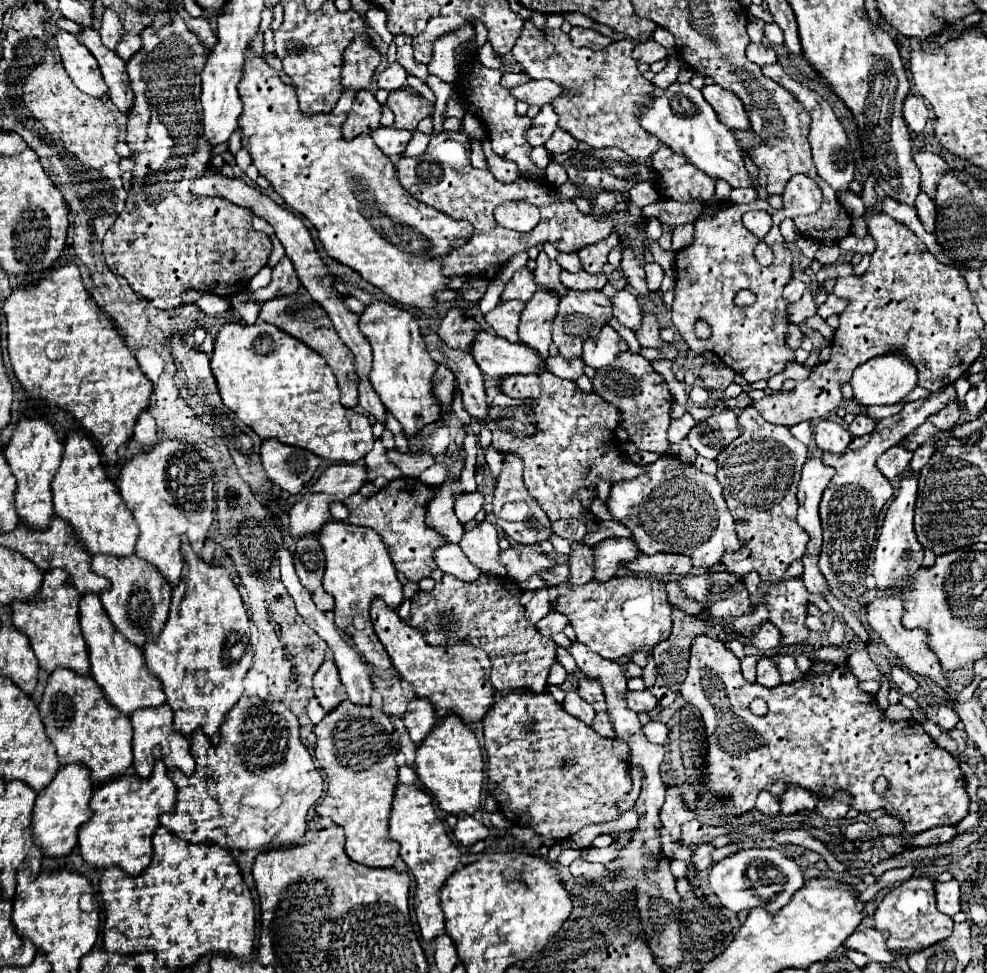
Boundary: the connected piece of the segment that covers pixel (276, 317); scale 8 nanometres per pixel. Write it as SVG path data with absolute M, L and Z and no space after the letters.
M294 293L294 295L282 297L282 299L276 297L272 301L266 301L266 303L262 303L260 319L266 321L266 323L276 325L284 333L296 337L298 341L306 343L312 351L316 351L320 357L324 357L326 363L332 367L336 379L338 379L338 387L340 387L340 393L342 393L342 405L348 407L348 409L354 409L358 405L358 389L356 389L358 387L358 375L354 371L354 355L344 345L344 341L338 339L338 333L334 331L334 325L328 319L326 311L320 305L316 305L312 301L312 297Z

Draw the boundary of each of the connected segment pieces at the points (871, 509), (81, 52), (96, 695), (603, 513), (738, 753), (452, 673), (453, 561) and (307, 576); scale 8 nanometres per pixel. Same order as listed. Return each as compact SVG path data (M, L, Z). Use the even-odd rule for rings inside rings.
M954 385L942 387L940 391L932 393L926 401L916 401L916 403L906 403L904 405L904 419L900 415L886 417L878 421L876 431L864 437L856 437L846 453L824 453L824 463L828 467L836 469L836 475L832 477L830 485L824 491L822 503L820 503L820 519L822 519L822 529L824 529L824 545L822 545L822 559L820 567L826 577L826 581L846 595L848 599L858 599L866 589L864 577L866 577L866 567L868 567L868 557L872 551L872 543L876 539L876 525L878 525L878 515L884 507L884 503L892 497L894 489L890 481L878 471L876 459L890 449L892 445L898 445L900 439L908 437L914 427L920 427L930 415L938 413L944 409L948 403L956 401L956 389Z
M58 31L56 41L58 41L60 55L62 55L62 65L66 67L74 85L82 93L92 95L92 97L106 95L108 87L102 79L100 67L98 67L94 55L82 43L78 43L76 35L66 33L66 31Z
M64 667L54 669L40 703L40 715L46 735L56 747L60 765L84 763L92 771L92 779L98 783L126 773L132 765L130 719L108 703L92 675L78 675Z
M598 497L592 499L592 503L590 503L590 511L592 511L592 515L594 515L598 521L608 521L608 519L612 519L612 515L610 515L608 509L606 509L606 503L600 501Z
M706 635L694 637L688 677L680 693L690 705L698 707L706 731L706 769L696 811L710 813L710 817L716 819L740 817L754 809L760 791L768 791L776 801L780 801L782 793L786 791L784 785L798 785L814 795L822 791L822 799L830 799L838 791L846 791L854 797L854 809L860 813L884 809L886 815L892 815L906 825L902 831L904 839L932 827L958 825L968 815L970 797L966 793L964 773L960 771L956 757L938 747L918 721L886 719L884 709L880 709L876 697L858 687L858 679L848 669L846 649L820 647L814 653L814 663L820 661L832 663L834 669L830 673L810 671L790 685L782 683L774 691L766 691L766 687L750 683L742 677L740 661L722 641L714 641ZM756 697L768 703L768 715L756 717L750 713L748 705ZM878 775L884 775L890 783L890 789L884 797L876 795L872 789L872 781Z
M374 599L370 617L378 639L390 655L392 667L398 671L400 679L412 685L416 697L424 697L432 703L438 719L458 715L464 723L476 723L486 717L486 713L494 705L494 687L490 683L492 663L482 649L470 647L470 643L432 647L424 641L418 629L404 623L394 609L382 603L382 599Z
M444 545L442 549L438 549L434 553L434 561L436 561L438 569L442 569L444 573L450 573L462 581L474 581L480 575L480 571L466 559L460 545Z
M316 535L300 537L294 551L294 567L300 577L300 583L310 591L312 601L320 611L334 609L334 597L322 589L322 575L324 575L324 551Z

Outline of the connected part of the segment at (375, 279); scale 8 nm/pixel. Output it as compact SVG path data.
M254 51L246 53L238 93L244 105L238 119L242 145L250 151L258 173L270 181L286 205L300 211L316 227L318 239L322 241L326 253L334 261L358 271L368 283L402 305L416 309L436 307L438 301L434 299L434 291L444 289L444 283L448 281L440 271L440 263L452 249L458 249L470 239L472 225L468 221L450 219L438 209L414 199L398 183L394 163L376 147L372 137L360 135L352 141L346 141L342 137L342 122L347 114L302 115L296 89L282 83L278 71Z

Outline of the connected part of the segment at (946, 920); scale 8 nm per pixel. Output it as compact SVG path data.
M912 877L904 881L900 887L892 889L878 903L874 919L876 919L876 929L890 933L886 941L888 951L900 955L910 955L914 951L922 951L934 943L940 943L942 939L948 939L954 927L954 921L936 909L934 881L928 877Z

